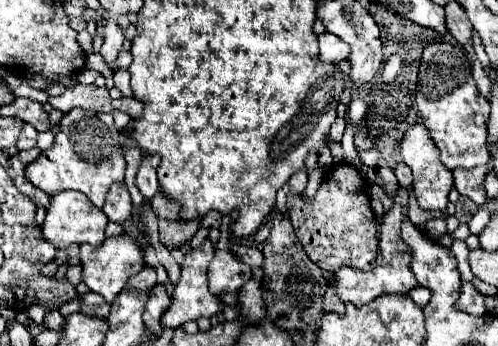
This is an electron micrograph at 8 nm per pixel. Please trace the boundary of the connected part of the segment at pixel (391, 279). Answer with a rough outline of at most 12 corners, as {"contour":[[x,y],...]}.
{"contour":[[400,199],[384,215],[372,271],[340,267],[330,283],[362,307],[384,293],[408,295],[416,279],[400,239]]}

